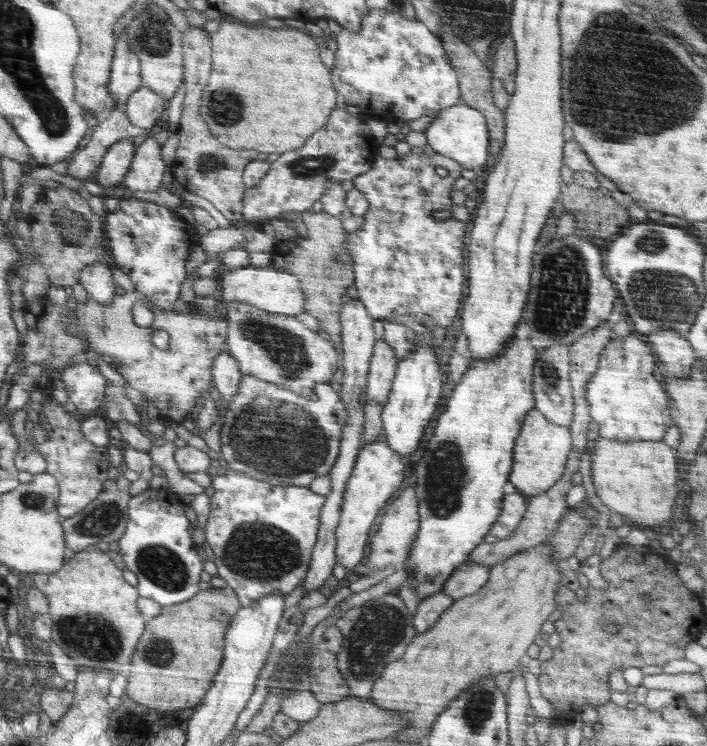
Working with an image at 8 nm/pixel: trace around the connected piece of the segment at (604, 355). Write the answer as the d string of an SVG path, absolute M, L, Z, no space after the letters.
M615 336L600 354L599 365L587 384L590 416L599 425L599 436L608 440L663 440L670 425L672 398L654 380L654 346L636 336Z

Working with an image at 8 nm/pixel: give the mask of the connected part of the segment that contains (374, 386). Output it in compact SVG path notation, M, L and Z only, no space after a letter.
M383 339L377 340L369 362L366 394L370 402L376 402L378 406L386 404L398 363L394 350Z

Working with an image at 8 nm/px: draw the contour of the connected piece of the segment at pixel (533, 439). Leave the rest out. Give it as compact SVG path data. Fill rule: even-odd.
M534 409L526 416L521 434L518 435L518 460L514 460L514 476L510 476L510 482L518 492L526 494L528 498L541 495L565 474L565 467L568 466L568 458L572 452L572 429L554 424Z

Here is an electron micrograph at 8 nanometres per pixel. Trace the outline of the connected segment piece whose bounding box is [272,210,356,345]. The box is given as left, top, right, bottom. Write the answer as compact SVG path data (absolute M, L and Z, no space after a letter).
M324 210L304 211L301 220L307 226L307 235L303 240L277 239L272 250L273 266L298 278L299 288L307 298L306 314L318 319L320 330L328 333L330 339L340 345L342 308L345 308L348 302L347 292L350 292L350 285L354 285L356 280L353 274L352 257L345 250L347 232L338 217Z

